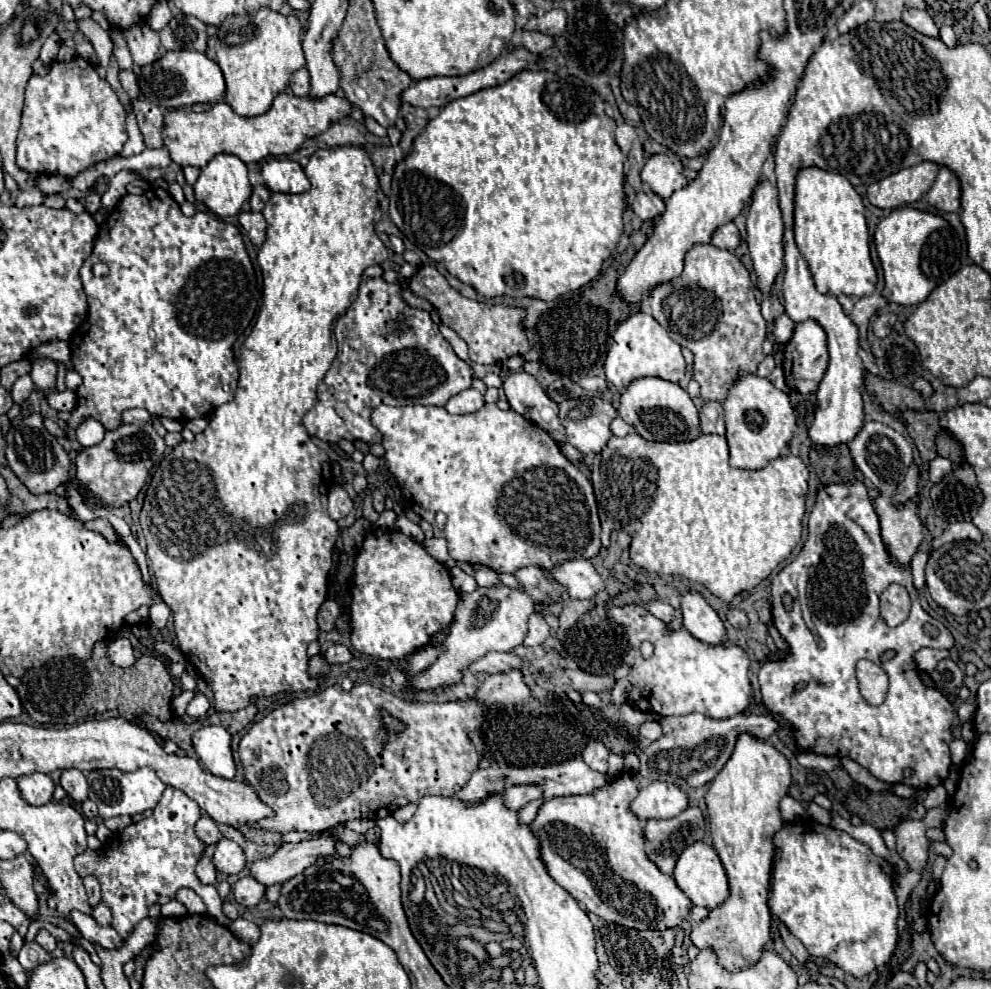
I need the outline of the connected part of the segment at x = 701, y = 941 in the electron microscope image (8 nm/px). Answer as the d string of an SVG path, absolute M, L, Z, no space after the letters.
M743 734L705 796L711 816L713 846L727 870L731 894L727 902L713 908L703 922L693 926L691 940L697 948L711 948L717 954L717 962L729 972L739 972L759 962L763 948L771 940L767 896L775 852L773 836L785 824L779 812L779 800L787 794L789 784L791 772L787 758L771 744Z

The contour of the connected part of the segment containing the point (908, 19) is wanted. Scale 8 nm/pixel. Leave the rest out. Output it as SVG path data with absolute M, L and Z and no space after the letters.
M905 10L903 12L903 22L907 26L911 26L913 30L925 34L925 36L931 36L931 38L939 38L939 28L935 26L933 18L929 16L929 12L925 10Z

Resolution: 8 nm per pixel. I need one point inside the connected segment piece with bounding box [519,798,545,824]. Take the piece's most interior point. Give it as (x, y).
(527, 813)

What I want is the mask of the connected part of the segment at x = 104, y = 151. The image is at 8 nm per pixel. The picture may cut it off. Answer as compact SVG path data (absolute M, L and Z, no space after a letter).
M75 56L69 62L53 62L45 76L29 78L15 156L21 170L75 178L87 166L117 156L125 142L125 108L91 62Z

